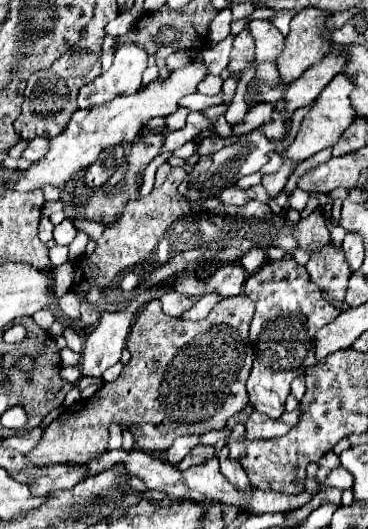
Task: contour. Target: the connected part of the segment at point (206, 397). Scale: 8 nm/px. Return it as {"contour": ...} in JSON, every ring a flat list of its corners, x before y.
{"contour":[[236,296,218,302,206,320,188,322,182,318,166,316,158,300,146,304,146,308,136,316,126,348,132,358,122,368,116,382,106,382,100,392,88,400,80,400,74,406,66,408,52,424,46,426,42,442,26,456,36,466,50,464,84,464,102,452,108,446,108,424,122,422,130,424,136,440,136,448,144,452,164,452,178,436,186,434,204,434,210,430,222,430,234,414,238,414,248,404,246,380,252,370,252,346,248,340,248,326,254,316,254,304,248,296]]}

